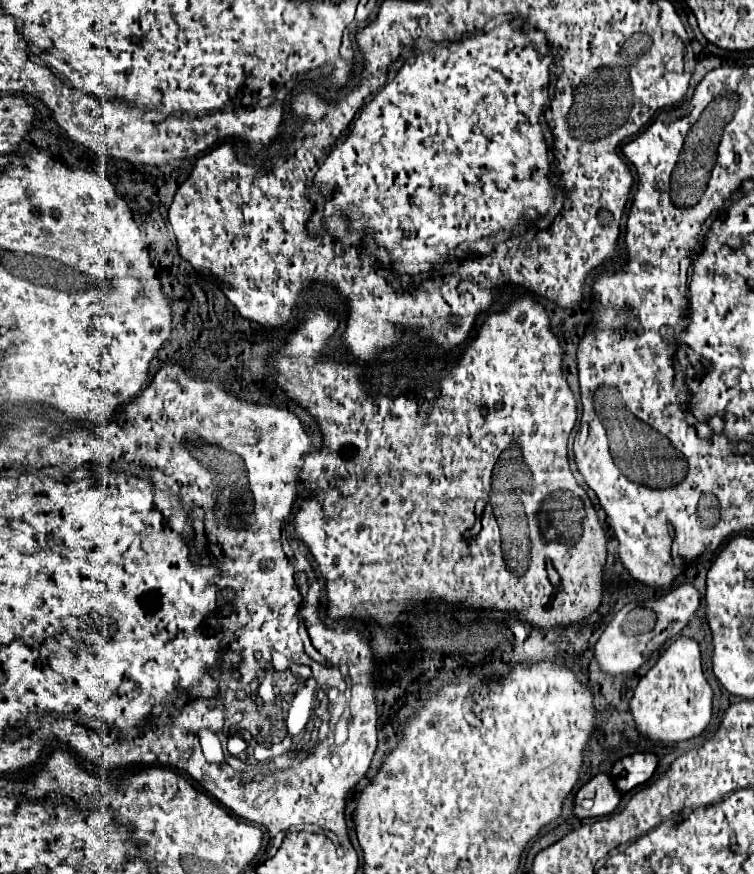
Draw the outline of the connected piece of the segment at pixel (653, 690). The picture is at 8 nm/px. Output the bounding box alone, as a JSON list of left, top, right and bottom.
[630,637,712,741]

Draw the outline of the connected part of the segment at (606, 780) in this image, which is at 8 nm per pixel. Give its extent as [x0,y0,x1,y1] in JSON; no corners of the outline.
[574,773,620,819]

